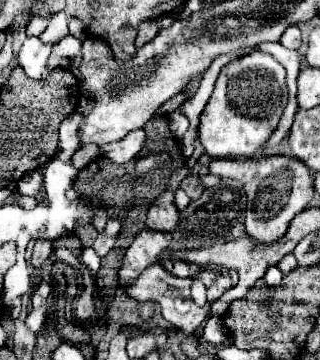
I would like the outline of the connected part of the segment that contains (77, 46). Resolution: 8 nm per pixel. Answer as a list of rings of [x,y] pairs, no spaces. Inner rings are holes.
[[[69,34],[67,38],[63,38],[63,42],[57,42],[57,46],[53,48],[53,60],[51,60],[49,70],[57,68],[57,66],[63,66],[63,64],[59,62],[59,58],[63,58],[63,56],[67,56],[67,58],[73,60],[71,66],[73,66],[73,70],[77,72],[79,62],[81,62],[81,58],[79,58],[79,56],[81,56],[81,40]]]

